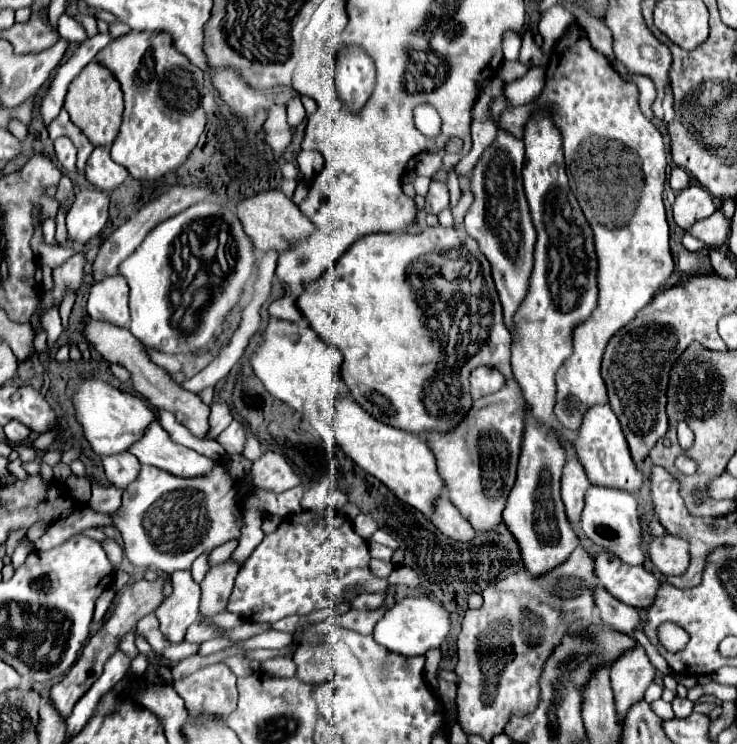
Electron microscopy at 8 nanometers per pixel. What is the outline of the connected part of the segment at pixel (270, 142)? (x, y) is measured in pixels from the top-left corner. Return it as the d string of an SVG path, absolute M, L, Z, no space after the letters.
M274 107L264 129L266 129L266 145L274 151L274 155L282 153L292 139L292 129L286 123L286 109Z

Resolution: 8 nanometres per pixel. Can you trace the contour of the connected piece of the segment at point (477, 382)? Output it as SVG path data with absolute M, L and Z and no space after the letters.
M476 367L470 375L470 385L472 385L472 399L480 399L484 395L500 391L506 385L506 379L492 367Z

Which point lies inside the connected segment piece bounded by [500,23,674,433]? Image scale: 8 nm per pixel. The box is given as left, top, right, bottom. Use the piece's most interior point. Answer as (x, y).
(615, 159)

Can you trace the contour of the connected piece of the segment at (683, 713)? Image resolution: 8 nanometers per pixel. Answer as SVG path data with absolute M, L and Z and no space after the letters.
M674 697L672 701L672 709L676 717L688 717L694 709L694 703L690 699L682 699L682 697Z

